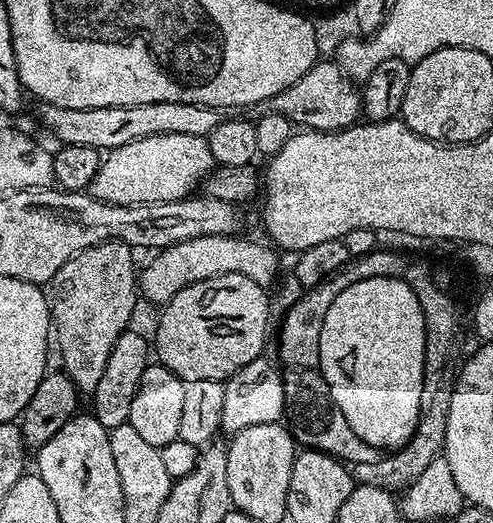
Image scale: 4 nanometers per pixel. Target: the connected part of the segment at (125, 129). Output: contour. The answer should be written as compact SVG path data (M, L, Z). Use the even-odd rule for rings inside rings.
M150 101L150 105L110 105L102 109L62 109L58 105L50 105L49 103L40 103L37 106L36 115L40 118L40 123L46 130L52 131L52 135L60 145L90 145L94 149L98 149L102 153L107 153L118 149L122 145L130 145L130 141L142 141L142 137L154 137L155 135L165 135L166 133L184 133L186 137L207 137L211 131L218 129L218 125L222 125L226 118L225 112L218 107L207 107L201 103L179 103L178 101Z

